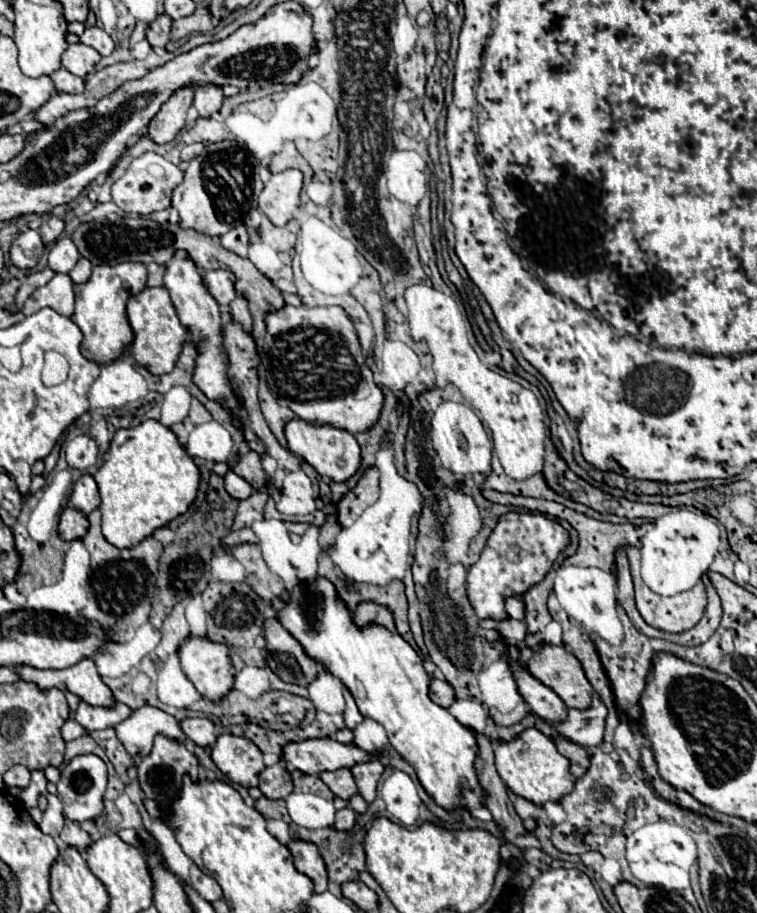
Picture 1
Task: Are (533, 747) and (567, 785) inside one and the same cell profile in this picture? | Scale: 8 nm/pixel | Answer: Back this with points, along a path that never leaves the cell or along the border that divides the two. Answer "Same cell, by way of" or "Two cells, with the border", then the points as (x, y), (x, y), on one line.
Same cell, by way of (557, 776)

